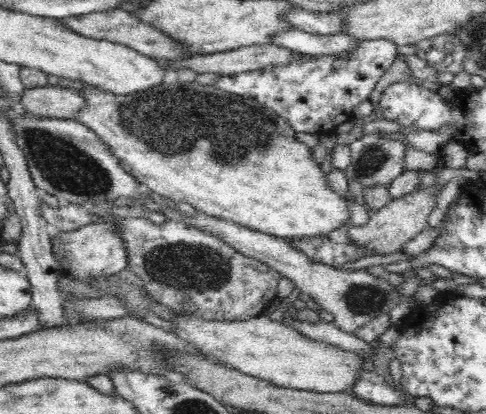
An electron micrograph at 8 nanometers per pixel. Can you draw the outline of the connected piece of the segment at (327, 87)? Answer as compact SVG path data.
M388 39L359 41L355 51L349 57L342 58L334 55L315 57L302 54L288 66L266 66L260 70L236 73L234 76L220 75L212 85L227 93L245 96L256 100L262 106L267 106L288 121L288 125L292 126L297 133L314 132L321 136L335 132L336 127L346 121L356 120L352 116L353 110L361 102L369 100L370 92L374 90L382 73L392 66L397 56L399 56L398 45Z

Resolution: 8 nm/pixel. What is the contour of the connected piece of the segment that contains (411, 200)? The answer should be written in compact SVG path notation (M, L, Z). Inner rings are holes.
M436 185L425 189L416 189L398 200L392 200L387 206L371 212L369 221L363 226L353 227L349 231L349 241L358 249L375 254L392 254L403 250L404 246L425 228L428 218L437 206Z

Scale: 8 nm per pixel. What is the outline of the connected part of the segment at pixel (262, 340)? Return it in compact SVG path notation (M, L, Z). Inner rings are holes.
M184 312L176 324L178 324L178 330L176 330L174 337L189 342L194 350L200 348L202 354L210 356L208 360L286 388L311 390L317 393L344 393L356 384L356 380L360 376L360 370L362 370L362 364L370 361L370 359L366 359L366 357L362 357L358 353L349 352L326 342L310 339L302 335L298 330L294 330L291 326L286 326L283 321L270 320L268 315L260 314L260 316L247 321L222 319L222 322L218 322L218 319L200 318L198 314L188 316Z

